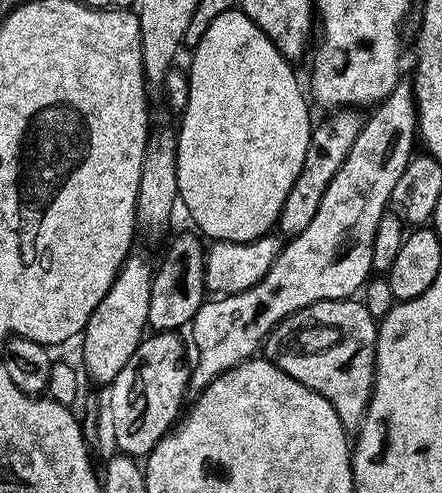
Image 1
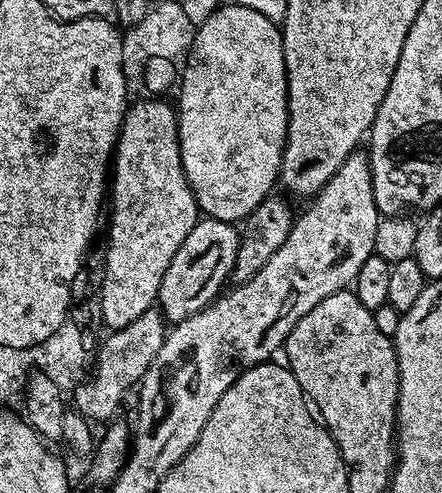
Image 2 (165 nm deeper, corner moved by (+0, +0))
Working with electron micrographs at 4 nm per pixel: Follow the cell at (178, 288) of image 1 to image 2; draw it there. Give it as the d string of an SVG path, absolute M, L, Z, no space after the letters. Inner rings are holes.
M156 306L146 310L146 314L140 315L139 318L134 318L134 322L130 322L130 326L122 326L109 331L108 337L106 337L107 335L103 337L99 351L94 357L96 369L93 367L90 378L85 379L75 388L75 411L83 414L89 422L97 422L96 420L111 422L117 419L119 412L116 411L119 410L124 395L131 388L133 391L139 385L150 362L154 362L154 354L158 354L158 350L162 350L165 331L164 313Z

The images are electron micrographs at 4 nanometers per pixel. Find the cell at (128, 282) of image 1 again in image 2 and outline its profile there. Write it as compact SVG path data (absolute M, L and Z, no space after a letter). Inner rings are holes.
M143 98L135 101L124 113L124 125L114 149L114 171L110 180L112 225L108 228L108 253L104 256L104 277L100 280L100 309L103 327L115 330L130 326L134 318L146 314L157 303L166 266L178 254L178 246L186 242L186 234L194 230L198 219L196 199L188 185L180 153L180 131L176 121L177 109L164 100Z

